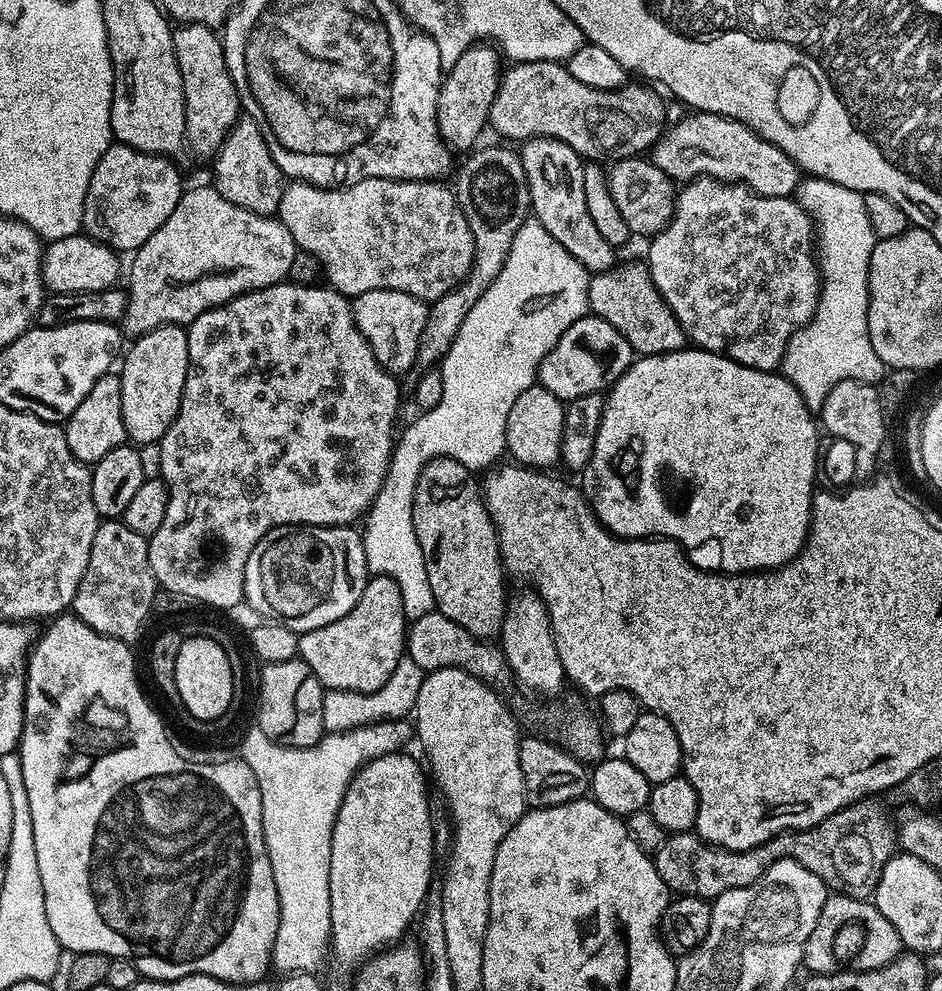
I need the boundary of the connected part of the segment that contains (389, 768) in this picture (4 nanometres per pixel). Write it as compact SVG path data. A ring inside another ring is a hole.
M403 751L392 752L389 756L368 761L350 782L350 786L342 798L342 806L336 815L332 845L330 846L330 922L332 923L330 964L333 964L340 974L349 973L351 975L369 956L375 955L375 952L399 941L403 937L400 935L411 924L413 927L414 921L421 915L422 909L429 899L428 887L432 884L432 852L434 853L436 848L436 840L432 837L434 815L432 816L432 808L428 805L428 784L424 781L424 772L414 757L404 755Z

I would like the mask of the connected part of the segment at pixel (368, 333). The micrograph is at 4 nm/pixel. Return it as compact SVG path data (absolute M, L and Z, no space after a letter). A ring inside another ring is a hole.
M366 290L366 294L355 297L351 305L354 322L366 338L374 358L378 358L380 365L393 376L403 377L403 372L410 371L417 361L416 354L426 326L429 305L398 290Z

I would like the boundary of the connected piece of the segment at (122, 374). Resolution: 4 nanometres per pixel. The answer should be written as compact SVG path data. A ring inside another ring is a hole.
M163 324L131 341L132 349L118 368L122 422L133 445L155 444L178 418L188 373L188 334L179 324Z

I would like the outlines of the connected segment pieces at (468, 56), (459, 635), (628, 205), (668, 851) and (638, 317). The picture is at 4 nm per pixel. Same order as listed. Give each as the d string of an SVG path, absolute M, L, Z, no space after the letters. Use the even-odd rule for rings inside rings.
M477 42L471 48L466 49L462 58L458 58L458 62L454 62L454 66L447 69L446 75L441 79L440 93L436 103L436 126L440 131L440 137L449 149L455 150L457 153L460 151L460 154L467 153L477 143L475 140L479 138L480 131L486 128L490 106L500 85L502 75L500 60L502 61L501 53L491 43Z
M435 610L422 614L422 618L411 621L406 628L407 659L413 660L425 673L437 672L440 668L461 668L480 680L492 682L495 681L496 672L503 673L506 668L503 659L493 652L466 630L456 628L454 632L450 618ZM452 632L456 635L456 648L452 648Z
M630 156L617 159L613 164L616 165L607 169L610 194L614 198L614 206L618 206L618 214L622 214L626 222L629 233L633 237L657 236L672 221L674 182L648 158Z
M674 832L665 839L654 854L654 859L658 874L662 882L666 882L669 893L697 896L711 902L717 896L726 894L726 890L738 890L758 882L758 878L762 878L762 874L766 874L774 862L794 859L794 854L800 854L800 846L806 844L806 840L802 840L804 838L786 838L786 832L781 832L779 836L750 850L732 852L729 848L713 848L692 832Z
M620 262L610 270L595 273L588 282L588 312L610 322L610 326L630 342L633 353L640 356L661 356L685 347L684 328L654 286L647 263Z

